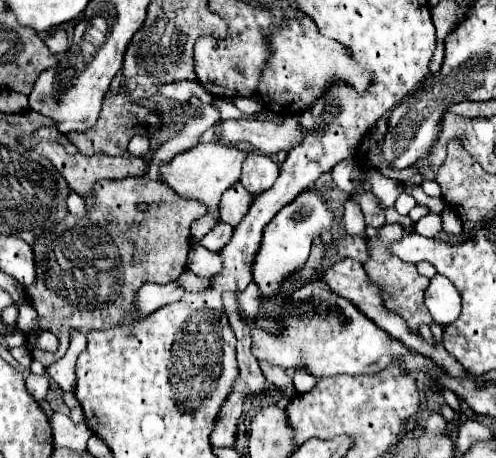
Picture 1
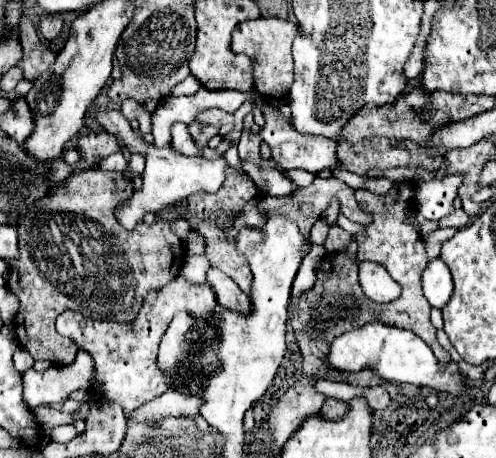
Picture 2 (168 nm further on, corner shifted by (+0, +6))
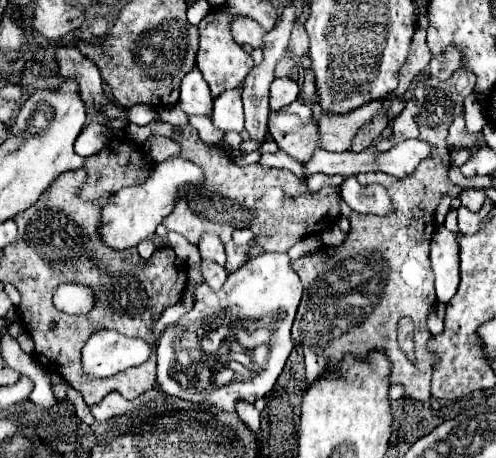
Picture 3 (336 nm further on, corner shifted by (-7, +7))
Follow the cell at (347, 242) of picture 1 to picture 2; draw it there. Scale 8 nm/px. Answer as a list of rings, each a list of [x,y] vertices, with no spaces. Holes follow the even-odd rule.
[[[330,225],[330,233],[328,233],[328,239],[326,239],[324,247],[326,247],[328,253],[334,253],[334,251],[340,251],[340,249],[346,249],[350,239],[352,239],[352,235],[346,233],[342,227]]]

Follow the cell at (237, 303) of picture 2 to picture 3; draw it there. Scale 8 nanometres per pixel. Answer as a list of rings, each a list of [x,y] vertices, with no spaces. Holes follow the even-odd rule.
[[[201,260],[201,270],[203,270],[203,276],[205,276],[205,282],[217,290],[217,286],[223,286],[225,280],[227,280],[227,272],[223,266],[215,264],[215,262],[207,262],[207,260]]]

